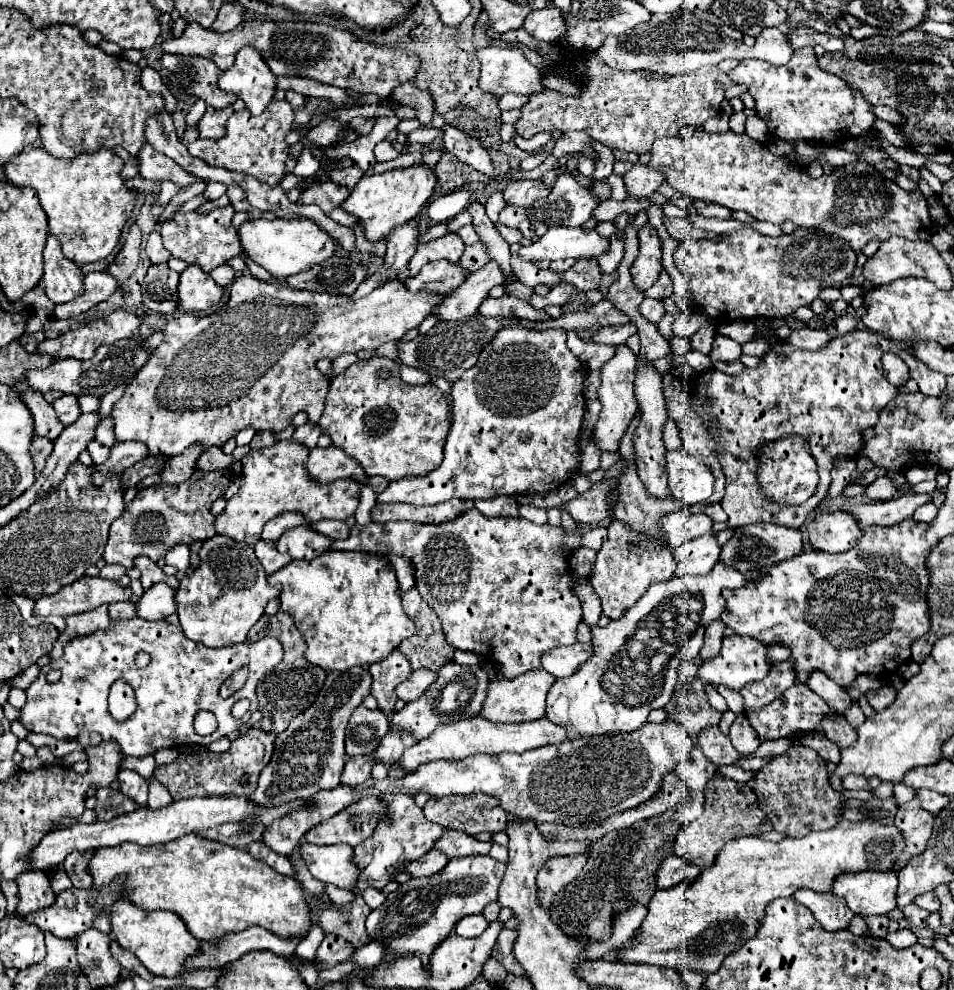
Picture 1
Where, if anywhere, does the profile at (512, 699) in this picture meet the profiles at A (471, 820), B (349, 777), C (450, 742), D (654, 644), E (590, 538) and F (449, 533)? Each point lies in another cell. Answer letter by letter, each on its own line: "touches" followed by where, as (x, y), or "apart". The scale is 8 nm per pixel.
A: apart
B: apart
C: touches (508, 723)
D: touches (547, 695)
E: apart
F: touches (520, 674)

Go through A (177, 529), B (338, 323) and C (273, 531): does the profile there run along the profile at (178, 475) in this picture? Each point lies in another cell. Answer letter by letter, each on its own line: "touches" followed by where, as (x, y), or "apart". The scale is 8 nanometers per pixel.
A: touches (181, 481)
B: touches (187, 449)
C: apart

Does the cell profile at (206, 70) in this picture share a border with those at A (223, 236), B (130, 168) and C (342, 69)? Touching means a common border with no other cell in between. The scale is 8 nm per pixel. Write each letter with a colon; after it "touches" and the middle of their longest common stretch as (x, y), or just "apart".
A: apart
B: apart
C: touches (199, 56)

